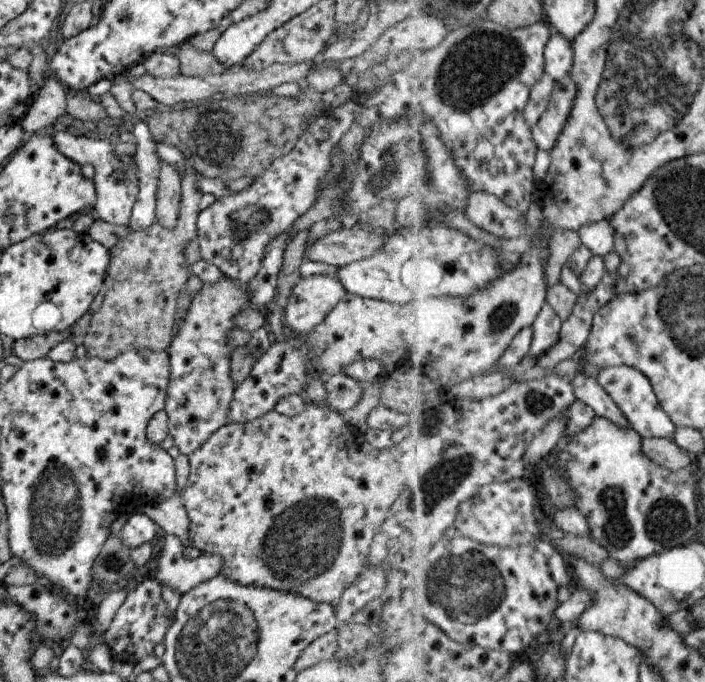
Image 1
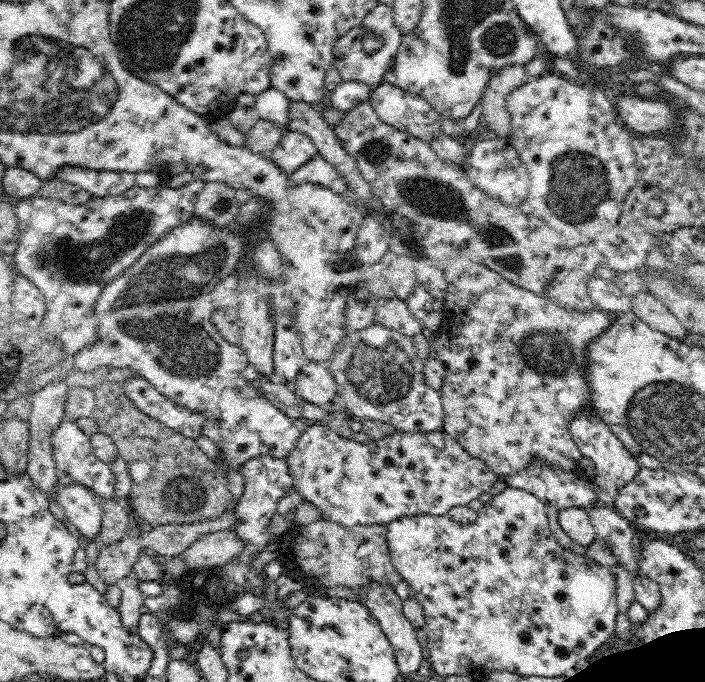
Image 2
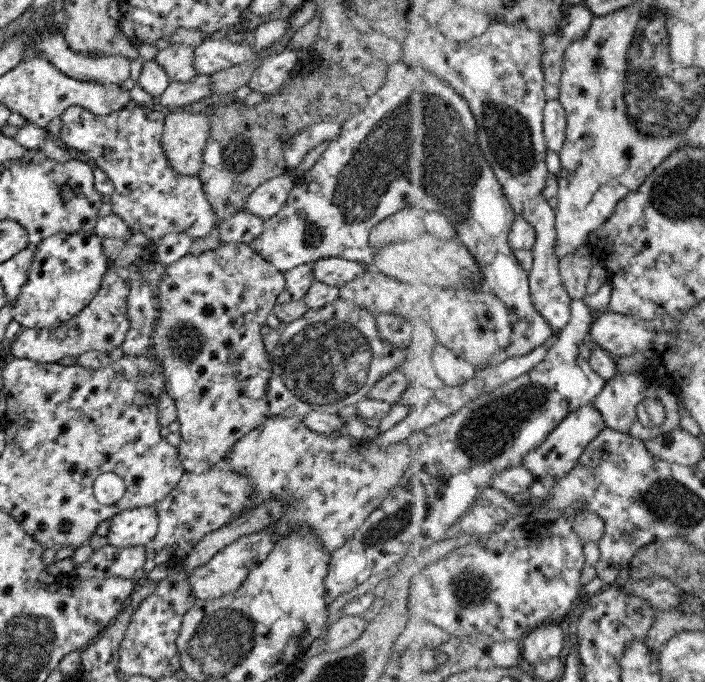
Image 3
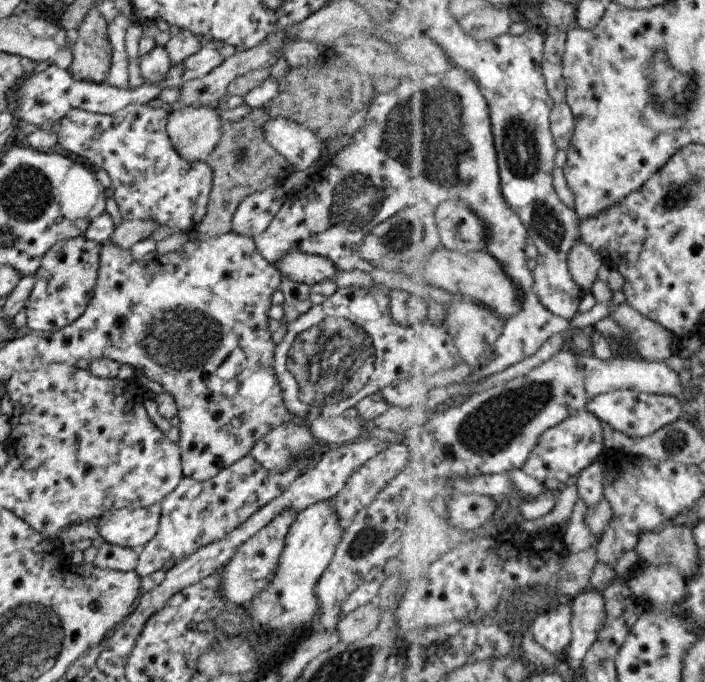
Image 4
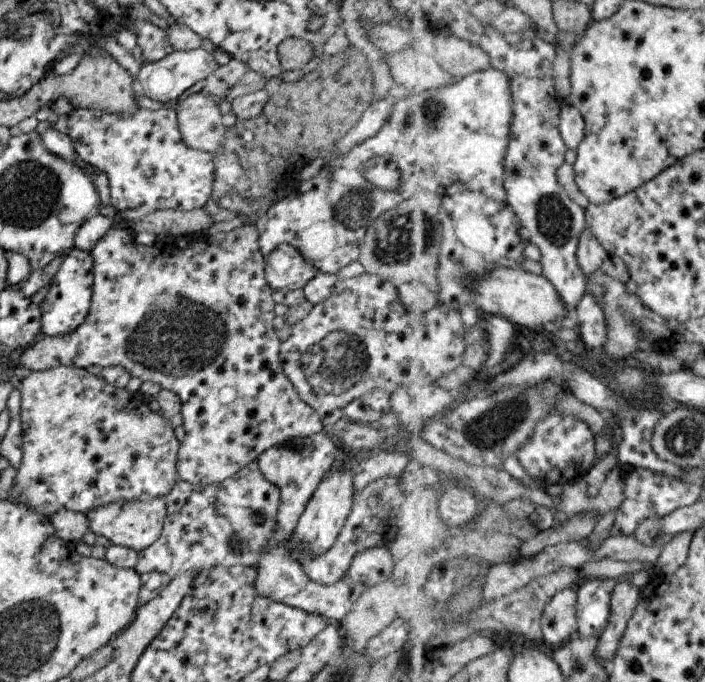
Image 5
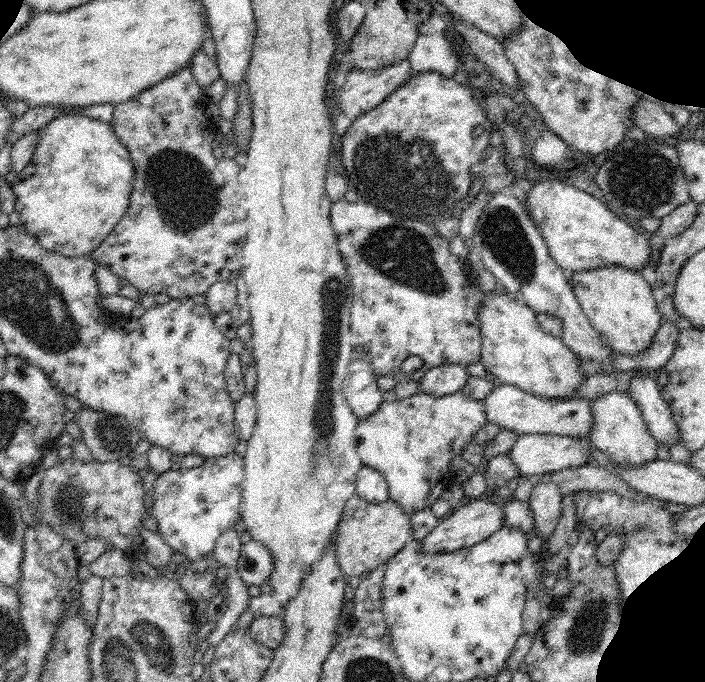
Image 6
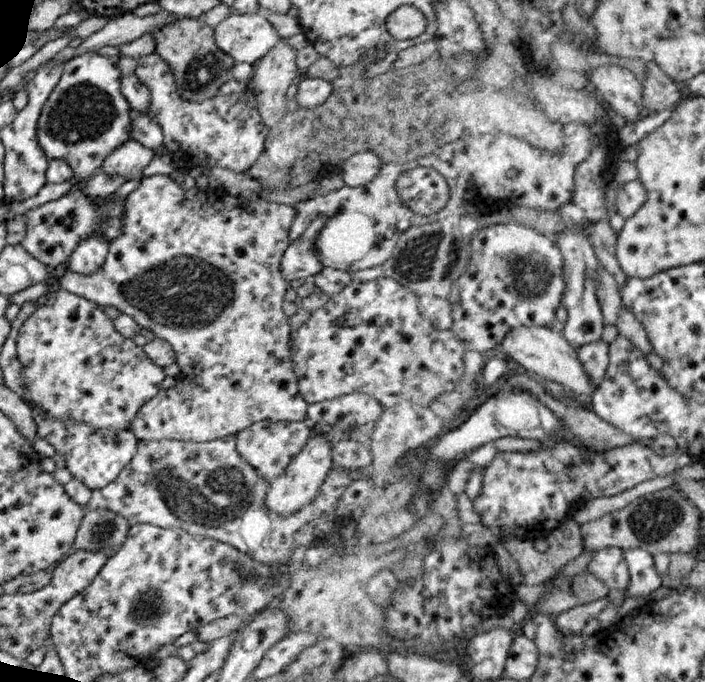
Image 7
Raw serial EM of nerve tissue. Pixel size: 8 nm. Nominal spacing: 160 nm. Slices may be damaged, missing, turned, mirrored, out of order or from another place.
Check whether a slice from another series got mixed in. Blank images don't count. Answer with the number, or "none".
6

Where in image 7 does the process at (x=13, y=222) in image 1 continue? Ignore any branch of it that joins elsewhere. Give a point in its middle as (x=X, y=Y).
(x=86, y=117)

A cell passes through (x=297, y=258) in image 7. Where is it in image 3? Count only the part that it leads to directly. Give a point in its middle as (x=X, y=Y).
(x=337, y=272)

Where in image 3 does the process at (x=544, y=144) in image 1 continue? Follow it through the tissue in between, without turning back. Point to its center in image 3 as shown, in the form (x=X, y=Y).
(x=556, y=119)

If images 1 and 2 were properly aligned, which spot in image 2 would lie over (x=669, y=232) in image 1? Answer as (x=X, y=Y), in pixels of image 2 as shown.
(x=193, y=47)

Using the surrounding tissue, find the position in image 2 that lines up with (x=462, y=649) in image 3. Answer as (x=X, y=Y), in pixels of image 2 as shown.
(x=638, y=182)

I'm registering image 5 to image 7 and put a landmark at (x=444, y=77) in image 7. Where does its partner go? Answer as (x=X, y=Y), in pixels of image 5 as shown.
(x=371, y=62)

